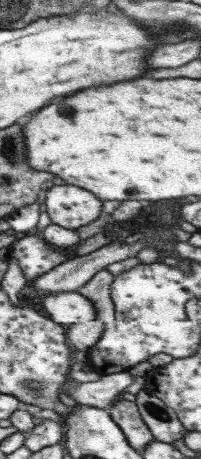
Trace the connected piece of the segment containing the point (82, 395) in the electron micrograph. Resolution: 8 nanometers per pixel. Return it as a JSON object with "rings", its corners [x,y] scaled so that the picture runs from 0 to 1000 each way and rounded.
{"rings":[[[642,806],[502,821],[488,832],[428,837],[343,830],[318,856],[373,869],[393,882],[473,885],[542,895],[582,867],[607,863],[602,856],[622,854],[622,845],[652,843],[667,821]]]}

